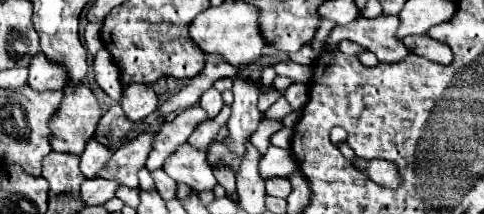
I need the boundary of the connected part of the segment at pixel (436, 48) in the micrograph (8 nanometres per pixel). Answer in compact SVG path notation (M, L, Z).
M407 35L403 39L403 43L407 45L407 49L411 53L417 53L417 55L427 57L427 59L441 63L441 65L449 65L453 59L453 53L445 43L439 43L427 35Z

